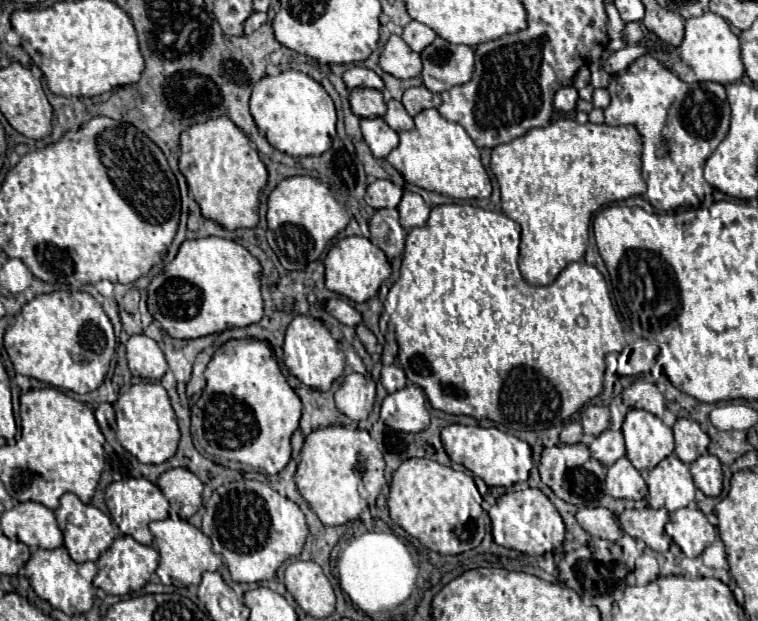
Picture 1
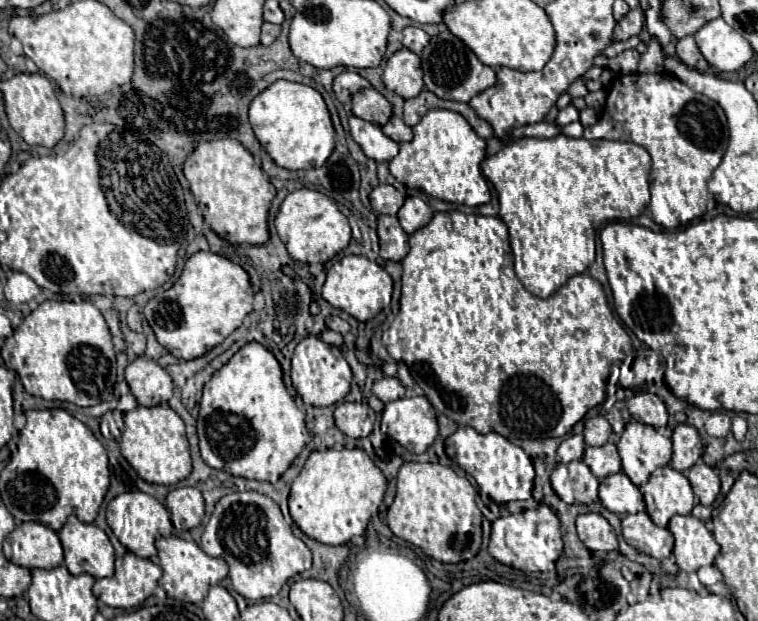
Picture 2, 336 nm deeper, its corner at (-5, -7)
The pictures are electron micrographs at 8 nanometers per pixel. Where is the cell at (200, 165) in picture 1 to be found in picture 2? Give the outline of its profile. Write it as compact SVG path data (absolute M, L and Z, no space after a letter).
M219 139L199 143L187 157L183 173L191 185L191 193L203 213L205 223L231 245L265 245L269 241L267 213L275 187L269 175L253 159L253 155L235 139Z

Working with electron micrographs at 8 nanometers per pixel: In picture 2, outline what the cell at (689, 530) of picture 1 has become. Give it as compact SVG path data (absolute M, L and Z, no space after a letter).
M675 515L669 521L669 531L675 537L673 555L681 571L693 573L705 565L713 565L719 545L701 519L693 515Z

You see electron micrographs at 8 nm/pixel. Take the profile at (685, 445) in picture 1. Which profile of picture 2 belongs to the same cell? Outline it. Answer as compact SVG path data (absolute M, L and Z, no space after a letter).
M677 425L671 441L673 441L673 459L671 459L673 469L685 473L689 467L693 467L701 459L703 445L695 427Z

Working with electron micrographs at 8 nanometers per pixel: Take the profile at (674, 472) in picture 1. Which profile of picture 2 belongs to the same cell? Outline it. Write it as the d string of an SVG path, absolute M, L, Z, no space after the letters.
M669 465L653 471L649 485L645 483L641 493L647 505L647 515L657 527L667 527L673 515L689 515L695 505L689 479Z

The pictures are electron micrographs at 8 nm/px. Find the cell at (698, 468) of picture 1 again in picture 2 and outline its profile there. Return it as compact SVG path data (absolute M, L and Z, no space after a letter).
M701 459L689 469L689 475L687 475L691 487L693 487L693 493L697 495L699 503L709 507L715 497L719 495L719 487L721 487L721 481L719 481L719 475L717 475L717 469L705 465Z

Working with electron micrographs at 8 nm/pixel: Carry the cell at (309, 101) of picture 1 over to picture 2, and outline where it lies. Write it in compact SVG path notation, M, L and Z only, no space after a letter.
M275 81L259 93L249 105L249 121L261 147L275 161L275 165L291 171L321 167L335 147L335 129L327 105L313 87Z

